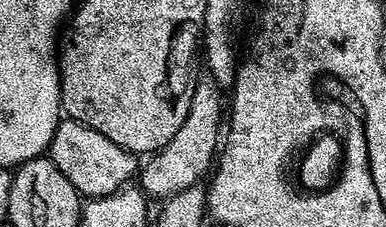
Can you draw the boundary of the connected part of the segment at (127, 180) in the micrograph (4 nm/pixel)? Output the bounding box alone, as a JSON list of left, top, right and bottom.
[49,118,137,198]

